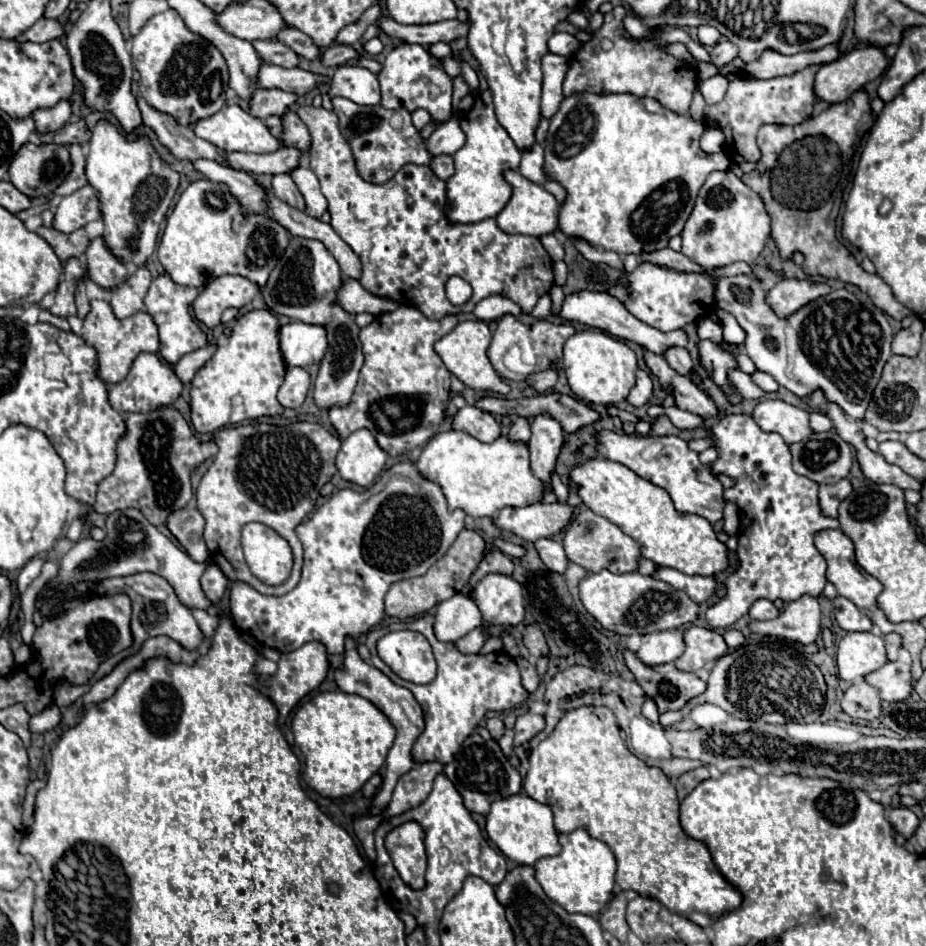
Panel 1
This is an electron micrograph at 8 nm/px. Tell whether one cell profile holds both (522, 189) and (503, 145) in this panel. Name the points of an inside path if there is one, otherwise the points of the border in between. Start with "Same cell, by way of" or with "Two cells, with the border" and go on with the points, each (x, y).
Two cells, with the border (495, 218), (512, 197), (512, 187), (504, 180), (503, 173), (506, 170), (517, 169)

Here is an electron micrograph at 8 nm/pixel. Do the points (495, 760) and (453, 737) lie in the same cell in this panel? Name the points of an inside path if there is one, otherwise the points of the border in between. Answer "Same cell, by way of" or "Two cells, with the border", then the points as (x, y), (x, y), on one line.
Two cells, with the border (443, 765), (449, 764), (454, 760), (464, 740), (474, 732)

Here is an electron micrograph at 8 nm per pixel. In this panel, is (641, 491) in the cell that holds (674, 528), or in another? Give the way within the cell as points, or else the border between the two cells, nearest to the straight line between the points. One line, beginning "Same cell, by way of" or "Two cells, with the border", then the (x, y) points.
Same cell, by way of (660, 518)

